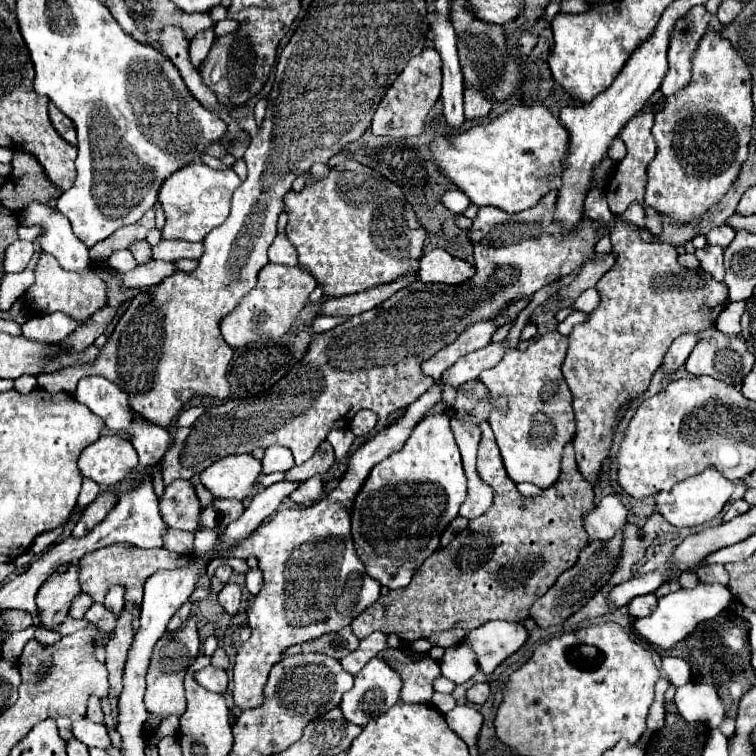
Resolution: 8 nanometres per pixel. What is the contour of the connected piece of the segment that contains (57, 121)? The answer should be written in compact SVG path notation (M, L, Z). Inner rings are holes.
M50 104L50 122L52 122L52 126L56 128L56 132L58 132L68 144L76 146L76 130L74 130L74 124L72 124L54 104Z

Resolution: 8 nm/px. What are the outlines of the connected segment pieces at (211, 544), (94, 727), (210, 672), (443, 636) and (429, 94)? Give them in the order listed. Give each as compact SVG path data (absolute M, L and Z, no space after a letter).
M198 530L194 536L194 552L198 554L206 554L212 552L218 546L218 538L220 538L222 530Z
M82 718L78 722L74 722L74 736L76 740L80 740L82 744L86 744L88 748L98 746L98 748L108 748L110 746L110 736L108 736L108 728L100 722L92 722L88 718Z
M206 666L204 670L196 672L194 678L200 682L200 686L204 686L206 690L214 690L218 694L224 694L228 688L228 674L214 666Z
M456 626L454 630L446 630L446 632L438 632L438 634L432 634L428 640L436 646L442 646L442 648L450 648L454 644L458 644L460 640L464 638L464 630L460 626Z
M426 48L422 54L414 56L406 70L394 80L386 96L376 108L374 120L372 120L372 134L376 136L422 136L424 126L428 122L428 114L436 100L440 98L440 84L442 84L442 58L434 48Z

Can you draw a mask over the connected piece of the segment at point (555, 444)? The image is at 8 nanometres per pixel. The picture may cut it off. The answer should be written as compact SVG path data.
M550 332L532 340L524 348L510 350L494 368L484 370L480 380L488 386L490 396L508 398L506 410L490 412L490 426L494 430L508 476L518 482L532 482L548 488L558 480L562 450L574 440L576 420L572 410L572 392L562 376L562 362L566 358L568 338Z

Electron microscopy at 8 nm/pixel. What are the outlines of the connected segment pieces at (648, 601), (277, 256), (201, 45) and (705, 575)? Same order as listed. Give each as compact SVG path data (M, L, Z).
M644 594L644 596L638 596L634 600L630 600L628 604L628 610L634 618L644 618L644 616L650 616L654 606L656 606L658 598L654 594Z
M278 234L274 244L270 246L270 262L278 262L278 264L288 264L288 266L298 267L299 269L309 272L301 267L298 263L297 251L294 250L294 246L282 236Z
M210 28L202 34L196 34L190 40L190 60L192 60L194 68L198 68L204 62L204 58L208 56L208 52L212 48L212 42L214 42L214 28Z
M722 564L702 566L702 568L696 570L696 576L704 584L716 584L718 582L718 584L724 584L726 586L726 582L728 582L728 574L726 574L726 570L724 570Z

